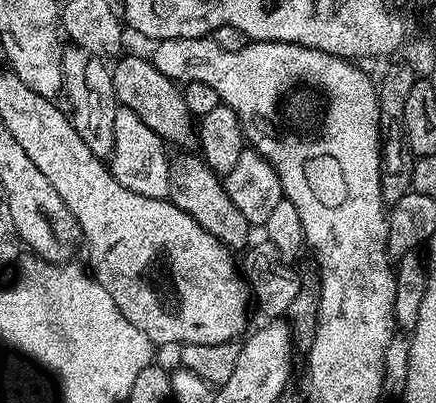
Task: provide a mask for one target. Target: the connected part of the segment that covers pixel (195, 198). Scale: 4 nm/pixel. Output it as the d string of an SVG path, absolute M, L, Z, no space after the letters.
M198 155L187 156L171 165L169 200L175 206L193 216L207 232L232 251L242 251L250 239L250 223L244 220L241 212L227 194L226 185L214 170L208 168L207 163Z

